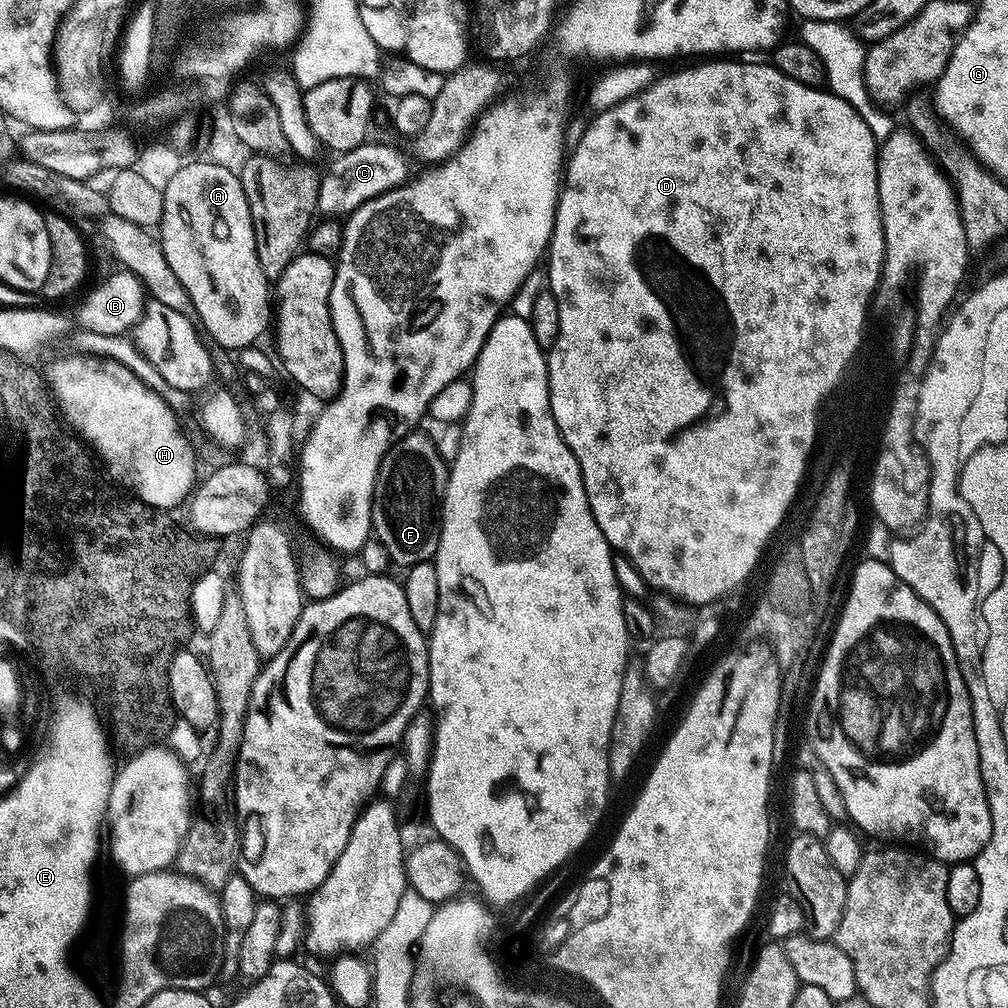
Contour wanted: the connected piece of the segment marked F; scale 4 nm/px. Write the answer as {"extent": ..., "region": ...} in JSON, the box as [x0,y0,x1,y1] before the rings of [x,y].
{"extent":[372,430,449,566],"region":[[[413,430],[403,436],[384,456],[378,470],[372,499],[372,532],[375,539],[385,547],[393,565],[411,566],[431,561],[438,550],[440,541],[440,505],[444,502],[444,491],[448,485],[449,465],[440,457],[436,444],[421,430]]]}

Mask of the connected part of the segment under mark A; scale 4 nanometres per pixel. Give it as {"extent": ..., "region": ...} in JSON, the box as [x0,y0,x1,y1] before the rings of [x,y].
{"extent":[158,158,274,350],"region":[[[200,158],[194,164],[183,167],[178,174],[171,178],[169,184],[163,190],[164,209],[162,210],[161,222],[158,227],[158,241],[161,250],[164,251],[166,262],[169,263],[170,269],[174,270],[178,280],[185,288],[193,300],[194,310],[196,311],[195,319],[202,325],[203,331],[212,335],[211,343],[213,345],[225,348],[227,350],[239,350],[242,348],[251,348],[257,343],[256,340],[268,328],[268,319],[273,319],[274,304],[268,301],[268,292],[270,296],[270,281],[266,278],[266,274],[262,274],[262,266],[258,262],[258,250],[256,249],[256,231],[254,230],[254,222],[250,214],[250,206],[246,202],[246,190],[242,190],[242,182],[239,175],[235,171],[225,168],[222,164],[213,163],[205,158]]]}

